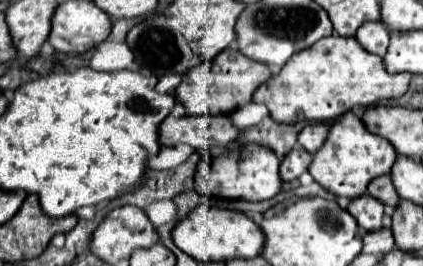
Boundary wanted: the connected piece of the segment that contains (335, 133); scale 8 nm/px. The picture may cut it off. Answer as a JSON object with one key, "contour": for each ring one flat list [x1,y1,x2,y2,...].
{"contour":[[349,111,331,125,325,145,313,155,309,173,321,187,325,187,327,191,331,191,339,197,357,199,357,197,369,193,375,199,379,199,381,203,395,207,395,205,399,205,401,199,393,187,391,175,385,175,391,171,395,159,397,159,397,151,393,149,393,145,389,145,389,141,385,141,383,137,369,133,369,129,365,129,365,123,355,113]]}

